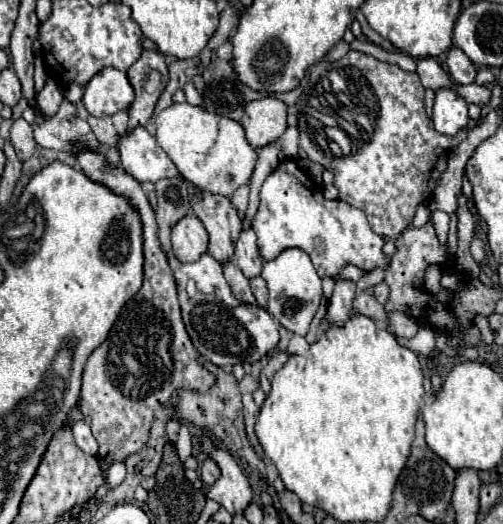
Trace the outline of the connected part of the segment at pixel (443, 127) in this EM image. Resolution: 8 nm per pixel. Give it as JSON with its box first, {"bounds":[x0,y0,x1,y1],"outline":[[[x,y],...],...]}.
{"bounds":[433,88,469,134],"outline":[[[439,88],[433,104],[433,124],[441,134],[457,134],[469,122],[467,102],[453,88]]]}

